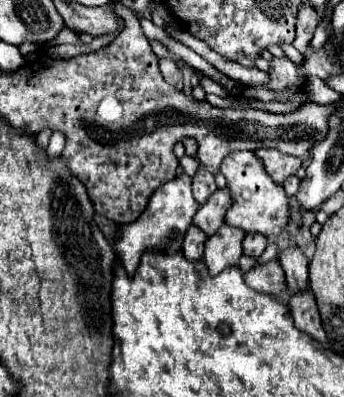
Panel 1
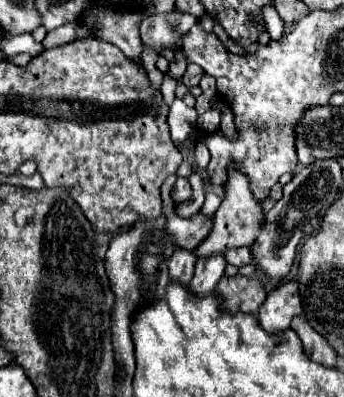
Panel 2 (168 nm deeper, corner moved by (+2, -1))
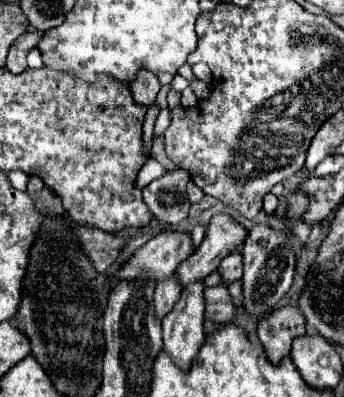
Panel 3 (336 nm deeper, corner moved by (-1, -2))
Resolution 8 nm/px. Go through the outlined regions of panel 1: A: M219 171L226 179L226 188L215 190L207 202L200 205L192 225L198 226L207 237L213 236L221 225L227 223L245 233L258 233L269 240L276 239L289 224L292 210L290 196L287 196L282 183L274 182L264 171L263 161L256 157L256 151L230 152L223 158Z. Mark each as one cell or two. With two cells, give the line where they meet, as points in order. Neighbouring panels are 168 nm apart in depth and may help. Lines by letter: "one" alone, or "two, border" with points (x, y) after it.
A: two, border (227, 186), (233, 200), (224, 215), (225, 222)

